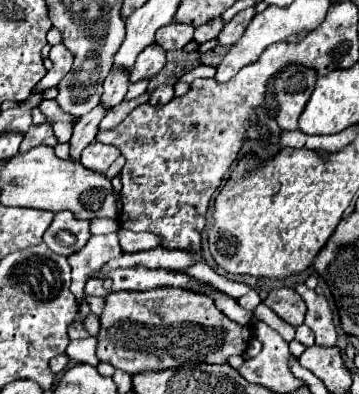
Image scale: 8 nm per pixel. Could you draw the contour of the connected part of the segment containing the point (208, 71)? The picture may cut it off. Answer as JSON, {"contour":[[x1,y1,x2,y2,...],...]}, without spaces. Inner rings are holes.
{"contour":[[200,65,183,75,179,81,191,84,196,78,213,78,216,74,216,68,213,66]]}

